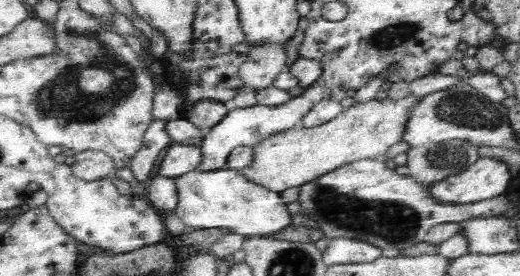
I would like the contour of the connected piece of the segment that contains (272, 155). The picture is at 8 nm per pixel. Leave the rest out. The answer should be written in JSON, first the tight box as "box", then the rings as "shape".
{"box":[237,97,423,193],"shape":[[[407,97],[394,101],[373,99],[366,103],[353,103],[341,111],[334,119],[311,128],[288,128],[277,132],[268,139],[252,145],[252,160],[247,167],[237,173],[250,183],[255,183],[267,190],[281,193],[289,188],[300,186],[318,179],[321,175],[361,159],[380,159],[390,146],[401,142],[406,134],[411,111],[418,106],[423,97]]]}

